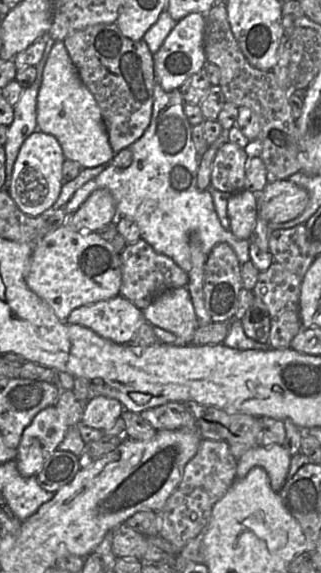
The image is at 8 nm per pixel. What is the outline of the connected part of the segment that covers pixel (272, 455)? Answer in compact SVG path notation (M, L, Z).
M281 445L257 446L247 450L237 459L236 479L241 479L253 467L266 470L271 488L279 492L289 471L291 455Z

